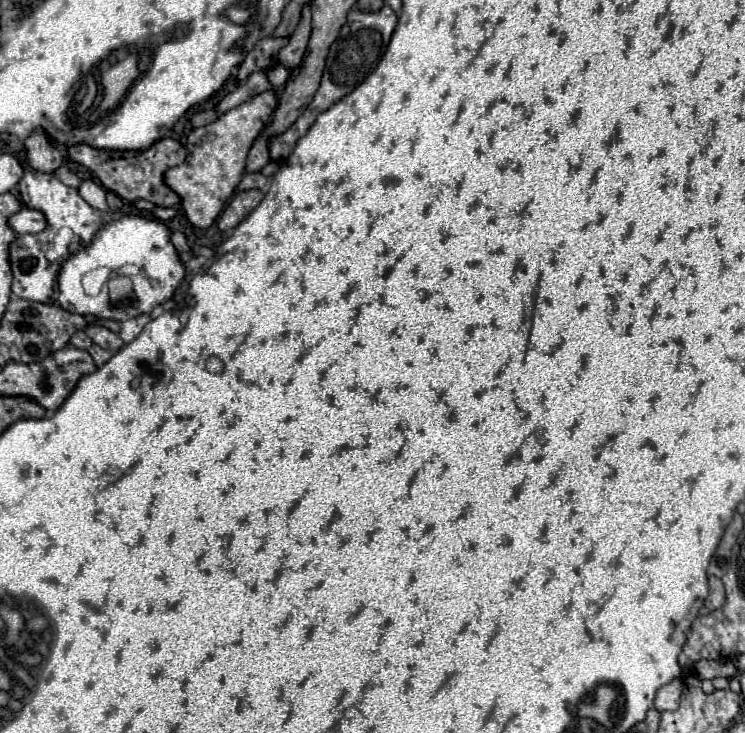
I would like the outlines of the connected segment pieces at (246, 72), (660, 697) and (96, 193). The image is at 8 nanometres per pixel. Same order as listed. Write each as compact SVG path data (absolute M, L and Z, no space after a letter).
M265 38L257 42L257 46L245 56L245 60L237 66L237 82L247 80L253 72L271 70L277 64L279 50L289 42L289 38Z
M673 680L671 684L663 686L659 692L657 692L657 698L655 698L655 708L659 712L665 712L665 710L677 710L679 708L679 696L681 696L681 680Z
M83 180L78 188L79 195L91 206L101 211L108 211L109 207L106 201L106 192L99 184L92 180Z

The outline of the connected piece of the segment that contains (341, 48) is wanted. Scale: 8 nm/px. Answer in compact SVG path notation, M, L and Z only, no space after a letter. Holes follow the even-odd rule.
M387 4L379 12L361 12L357 8L349 10L347 24L341 28L341 34L339 34L339 38L335 42L335 50L329 56L331 62L327 62L327 66L325 66L323 80L321 80L321 86L319 86L313 102L307 106L307 110L297 118L297 122L285 134L275 136L269 142L271 160L285 160L293 152L295 142L301 136L305 136L305 132L309 130L309 126L317 118L317 114L321 114L327 108L331 108L339 98L343 98L353 88L357 88L377 68L377 64L381 62L381 58L383 58L383 54L387 50L387 44L391 40L391 34L395 30L395 26L397 26L397 14ZM277 142L279 142L279 146L277 146Z

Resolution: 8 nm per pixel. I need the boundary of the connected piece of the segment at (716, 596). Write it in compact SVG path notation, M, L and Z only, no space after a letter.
M709 576L709 596L705 598L705 606L709 610L717 610L721 608L721 604L725 602L725 590L723 590L723 582L715 576Z

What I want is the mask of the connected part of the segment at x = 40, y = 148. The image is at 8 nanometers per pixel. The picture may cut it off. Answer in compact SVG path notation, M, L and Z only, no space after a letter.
M35 128L31 132L31 136L25 140L25 148L29 166L39 172L53 172L63 164L63 150L55 146L53 138L43 128Z

